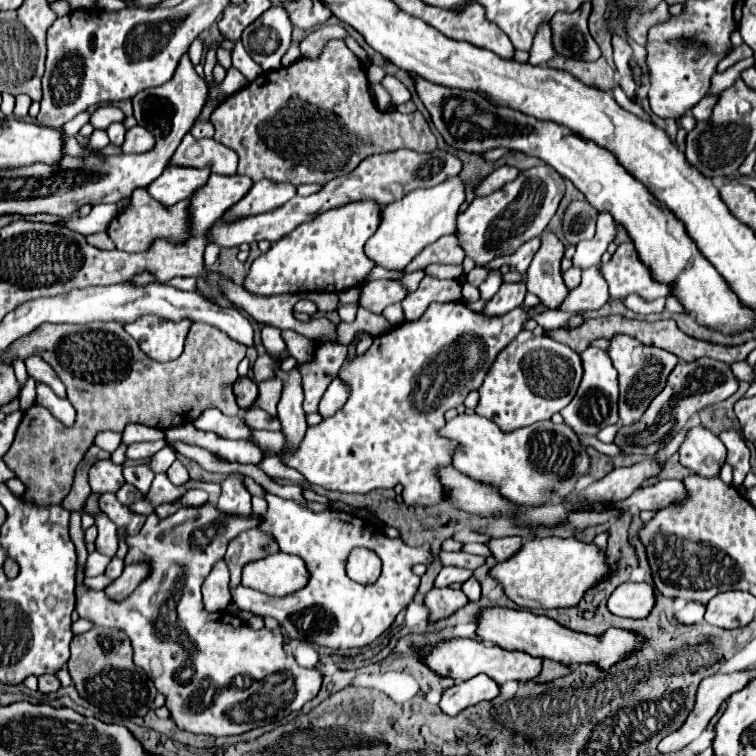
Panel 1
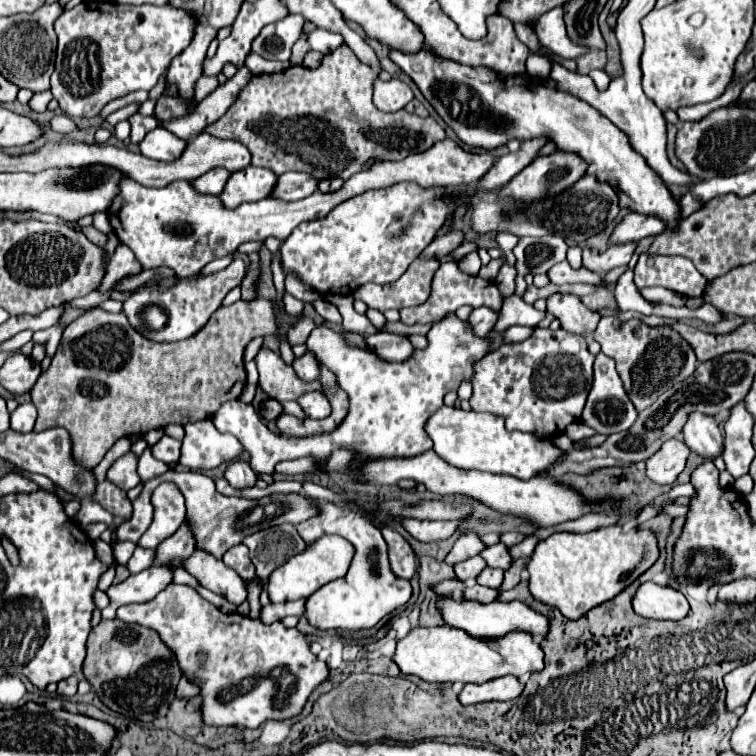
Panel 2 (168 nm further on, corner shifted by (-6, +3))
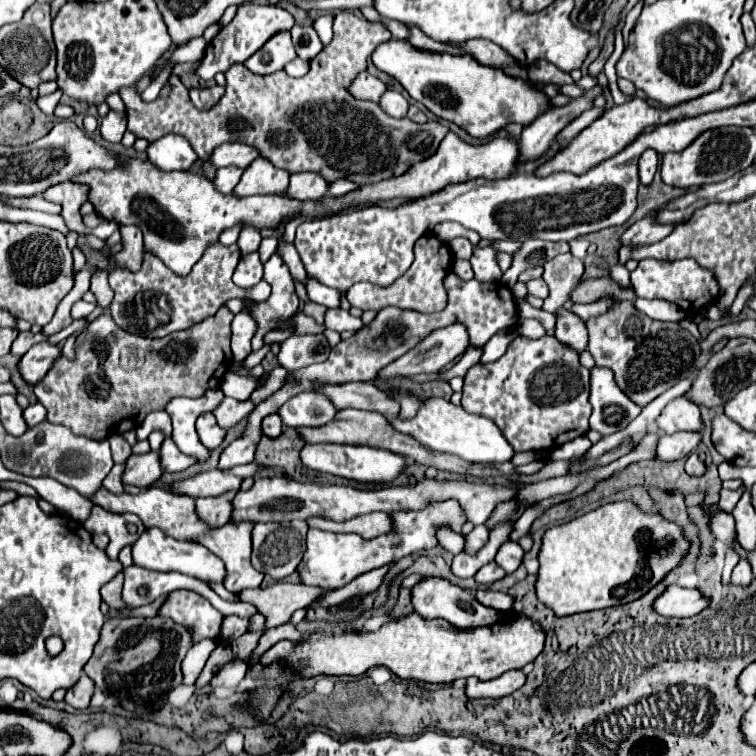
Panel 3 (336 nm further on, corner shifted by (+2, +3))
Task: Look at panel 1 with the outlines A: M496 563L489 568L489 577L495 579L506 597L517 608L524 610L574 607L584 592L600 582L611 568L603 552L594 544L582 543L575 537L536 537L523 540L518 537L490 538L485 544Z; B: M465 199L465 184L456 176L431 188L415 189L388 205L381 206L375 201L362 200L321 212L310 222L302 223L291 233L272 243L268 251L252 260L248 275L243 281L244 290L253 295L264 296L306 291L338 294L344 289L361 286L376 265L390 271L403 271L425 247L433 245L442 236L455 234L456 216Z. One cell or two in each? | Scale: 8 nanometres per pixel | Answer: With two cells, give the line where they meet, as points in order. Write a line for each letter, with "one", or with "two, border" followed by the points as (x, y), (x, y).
A: two, border (523, 540), (513, 554), (496, 562)
B: two, border (381, 206), (377, 227), (362, 247), (363, 252), (375, 265)

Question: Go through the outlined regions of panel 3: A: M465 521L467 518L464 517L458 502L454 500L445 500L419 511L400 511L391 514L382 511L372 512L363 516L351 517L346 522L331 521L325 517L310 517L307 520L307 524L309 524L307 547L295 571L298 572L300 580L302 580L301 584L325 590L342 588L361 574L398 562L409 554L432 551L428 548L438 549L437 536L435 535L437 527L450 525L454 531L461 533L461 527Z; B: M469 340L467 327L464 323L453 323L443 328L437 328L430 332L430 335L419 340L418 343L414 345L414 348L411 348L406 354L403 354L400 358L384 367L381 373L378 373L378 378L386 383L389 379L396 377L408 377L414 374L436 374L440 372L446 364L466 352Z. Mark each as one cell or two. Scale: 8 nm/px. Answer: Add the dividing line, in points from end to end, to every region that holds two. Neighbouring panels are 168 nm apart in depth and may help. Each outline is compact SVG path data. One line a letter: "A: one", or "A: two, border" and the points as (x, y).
A: two, border (391, 514), (391, 532), (370, 538), (355, 532), (334, 532), (309, 527)
B: one

